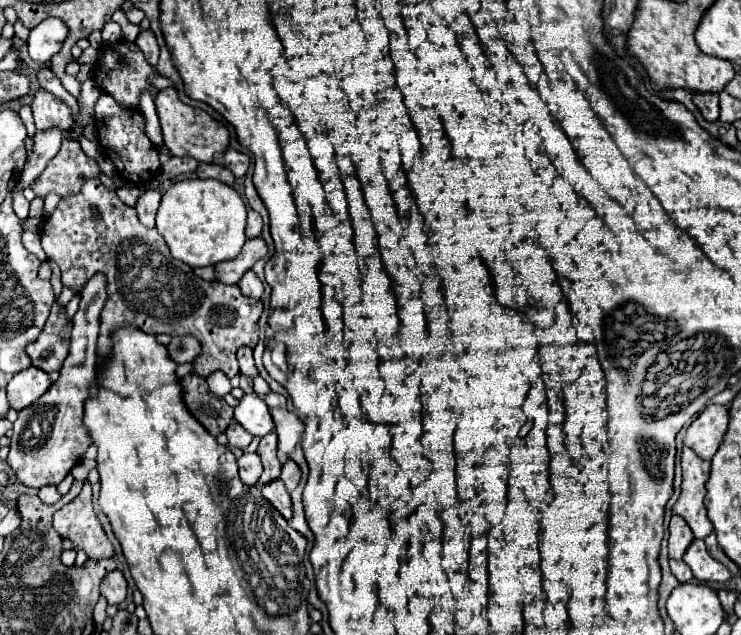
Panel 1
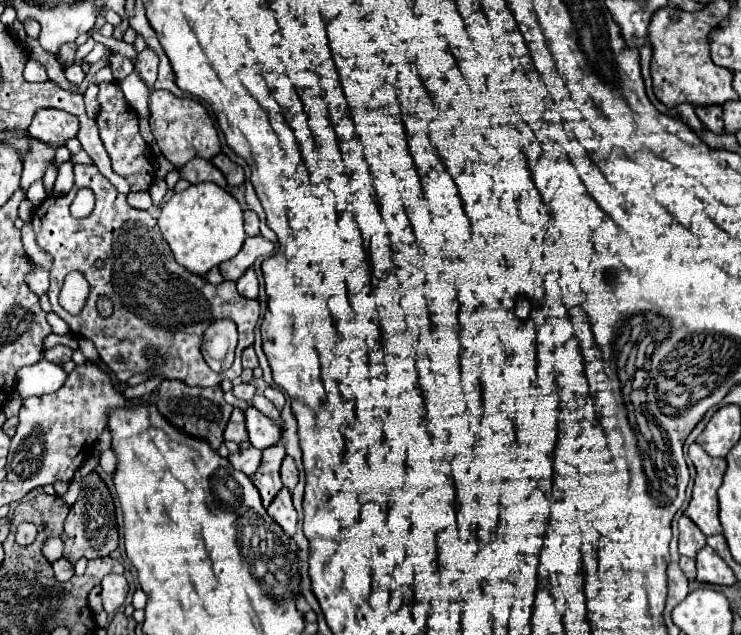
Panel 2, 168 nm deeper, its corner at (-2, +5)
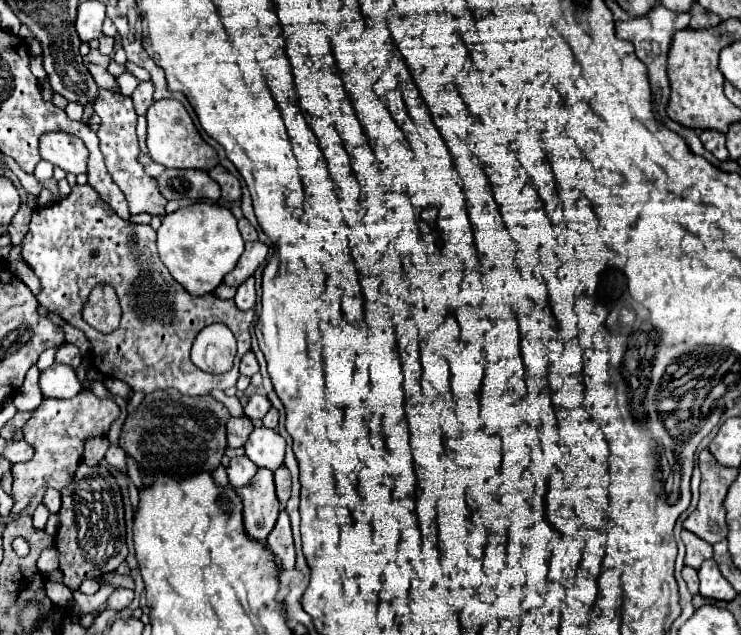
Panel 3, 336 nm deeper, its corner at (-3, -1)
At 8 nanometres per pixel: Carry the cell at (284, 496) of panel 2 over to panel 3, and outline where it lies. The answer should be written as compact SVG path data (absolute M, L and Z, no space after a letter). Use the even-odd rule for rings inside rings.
M282 511L276 527L272 529L270 537L268 537L268 551L272 555L276 555L278 559L278 567L282 571L290 571L294 569L296 557L294 557L294 541L292 541L292 529L290 529L290 519L288 515Z

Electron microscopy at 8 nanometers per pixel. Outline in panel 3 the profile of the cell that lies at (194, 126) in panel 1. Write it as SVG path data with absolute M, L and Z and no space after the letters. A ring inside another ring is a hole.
M162 99L156 101L148 113L148 157L154 163L164 165L166 169L202 169L210 171L212 167L218 165L218 155L216 151L200 137L198 129L194 127L192 117L184 109L184 105L176 99Z

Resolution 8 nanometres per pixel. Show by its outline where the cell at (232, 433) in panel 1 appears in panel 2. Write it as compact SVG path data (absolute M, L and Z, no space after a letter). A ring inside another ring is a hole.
M235 409L229 423L227 423L227 429L225 429L225 441L235 441L235 443L241 443L241 441L247 441L247 429L245 429L245 417L243 417L243 411L241 409Z

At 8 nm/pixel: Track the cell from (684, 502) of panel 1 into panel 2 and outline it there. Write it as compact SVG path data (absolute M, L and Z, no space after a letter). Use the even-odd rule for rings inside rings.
M697 443L689 445L689 459L697 469L695 485L691 501L685 509L685 515L709 537L721 533L719 523L719 505L717 505L717 489L721 485L725 473L725 459L709 457Z

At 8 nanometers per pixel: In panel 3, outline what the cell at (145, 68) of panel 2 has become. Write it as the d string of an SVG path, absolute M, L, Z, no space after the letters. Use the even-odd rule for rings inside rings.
M148 81L148 83L140 83L138 89L132 93L134 109L136 109L138 115L146 115L148 107L152 105L152 93L154 93L154 85L152 85L152 81Z

